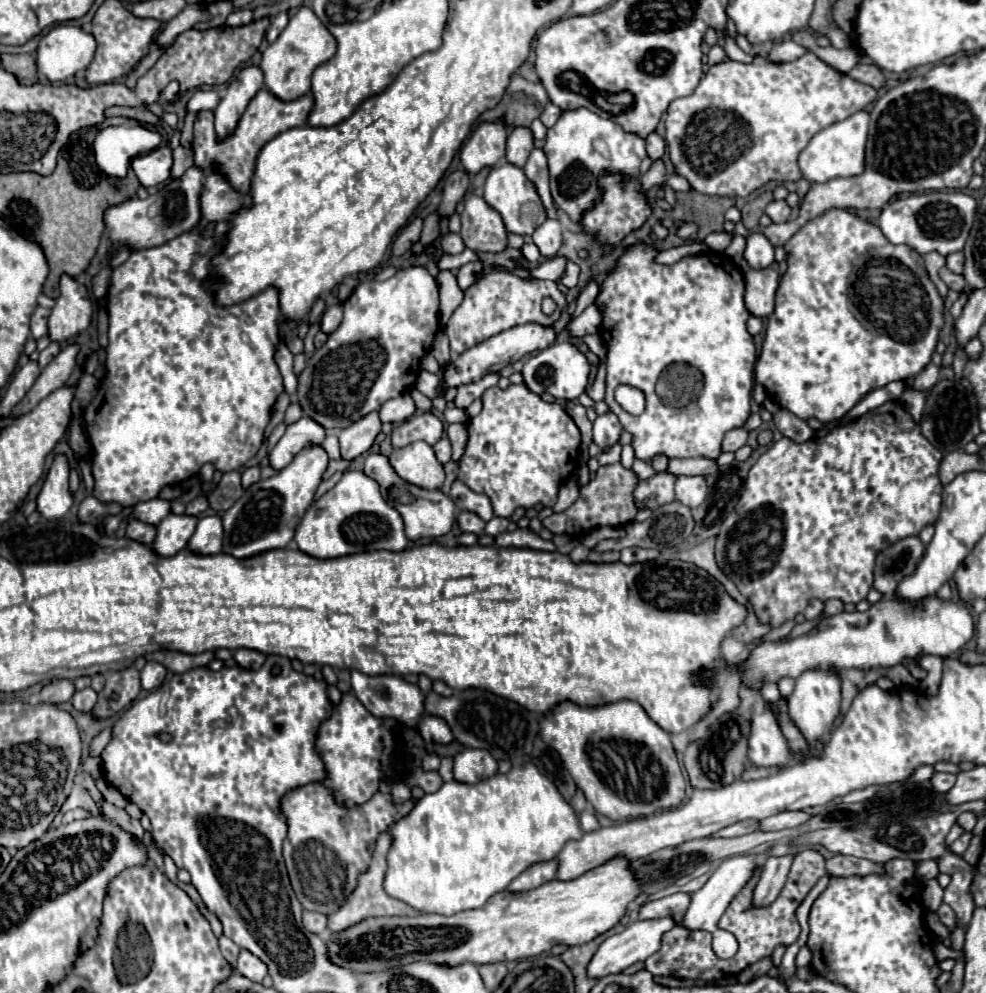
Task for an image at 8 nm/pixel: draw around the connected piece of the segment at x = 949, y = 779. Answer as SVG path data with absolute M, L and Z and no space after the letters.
M934 773L932 785L938 793L946 793L946 791L950 791L950 787L954 787L954 779L956 779L956 775L952 775L952 773Z

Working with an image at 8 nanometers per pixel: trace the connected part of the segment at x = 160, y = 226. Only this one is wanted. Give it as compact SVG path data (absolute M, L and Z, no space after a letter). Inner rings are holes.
M190 167L180 179L168 181L160 191L152 191L148 199L128 199L106 211L106 227L110 229L110 241L114 247L126 243L130 249L146 249L162 245L186 231L192 231L200 225L200 207L198 195L202 191L204 171L200 167Z

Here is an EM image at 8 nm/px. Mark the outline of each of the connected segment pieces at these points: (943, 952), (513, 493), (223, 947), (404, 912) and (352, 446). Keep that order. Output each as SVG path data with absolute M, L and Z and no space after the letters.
M938 942L934 948L934 954L937 959L937 961L940 963L941 961L945 959L957 959L961 956L962 953L962 958L964 958L964 953L963 951L954 951L948 947L946 947L943 943Z
M510 385L508 389L490 387L482 395L482 411L468 423L468 443L466 453L460 461L458 479L466 483L472 491L490 497L496 517L512 517L516 507L532 507L542 503L552 507L558 497L558 489L578 467L580 451L580 431L574 421L558 403L544 403L536 393L528 391L526 385Z
M220 937L220 951L222 951L222 955L226 957L226 961L234 967L234 963L236 963L236 959L238 959L238 953L240 953L240 947L232 941L232 939L228 939L228 937Z
M380 833L378 841L376 841L376 851L372 855L372 863L370 869L366 873L360 875L358 879L358 887L356 891L346 899L346 903L328 917L328 929L330 933L334 931L344 931L346 927L354 927L354 923L360 923L366 917L410 917L410 915L420 915L420 911L416 911L414 907L410 907L408 903L402 903L400 899L394 899L390 895L386 895L382 883L384 883L384 875L386 875L386 855L392 847L394 839L390 833Z
M370 413L360 421L352 423L350 427L340 431L340 455L346 461L354 461L356 457L370 451L374 445L376 435L380 433L380 419L378 413Z

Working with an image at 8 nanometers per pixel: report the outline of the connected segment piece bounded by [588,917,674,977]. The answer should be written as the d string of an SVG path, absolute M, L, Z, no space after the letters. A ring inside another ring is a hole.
M664 917L664 919L650 919L650 921L634 921L630 923L622 933L608 937L600 949L596 951L596 955L592 957L590 965L588 965L588 975L590 977L606 977L610 973L620 973L622 969L626 969L628 965L636 963L636 961L646 961L652 953L656 953L662 945L662 935L666 931L670 931L670 927L674 927L674 917Z

